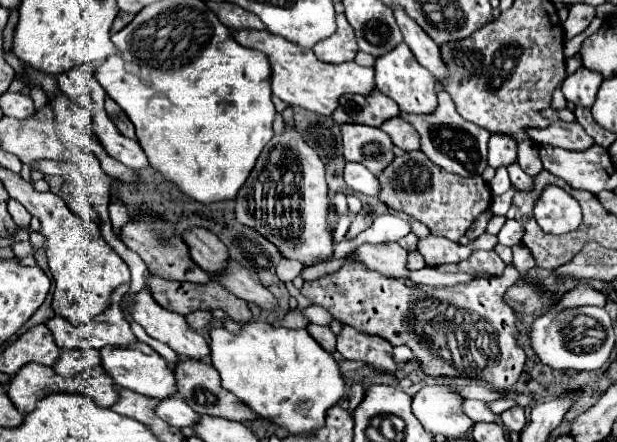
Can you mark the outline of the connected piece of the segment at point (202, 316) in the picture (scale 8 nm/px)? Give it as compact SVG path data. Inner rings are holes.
M195 311L195 313L189 313L187 315L189 325L195 327L195 329L199 329L199 331L203 331L205 327L209 327L211 325L211 319L213 319L213 315L209 311Z

